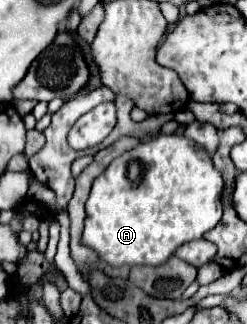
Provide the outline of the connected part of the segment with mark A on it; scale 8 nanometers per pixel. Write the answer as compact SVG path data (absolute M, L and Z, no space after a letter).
M159 134L157 138L143 140L137 148L115 158L107 166L107 170L93 182L93 190L87 200L87 218L81 240L87 248L93 248L99 254L99 260L113 268L125 264L161 266L181 244L201 238L221 220L221 192L223 178L215 170L211 156L205 154L203 148L199 148L185 136Z

